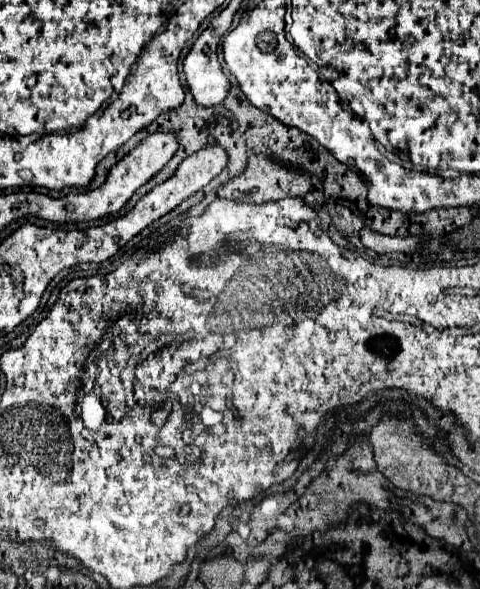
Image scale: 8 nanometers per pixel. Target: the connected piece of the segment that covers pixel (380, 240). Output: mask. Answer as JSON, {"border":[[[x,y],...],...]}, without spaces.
{"border":[[[363,227],[359,235],[361,235],[361,243],[365,247],[373,249],[379,255],[393,253],[393,251],[417,251],[417,247],[419,247],[419,239],[417,237],[405,237],[405,239],[387,237],[387,235],[371,231],[369,227]]]}

